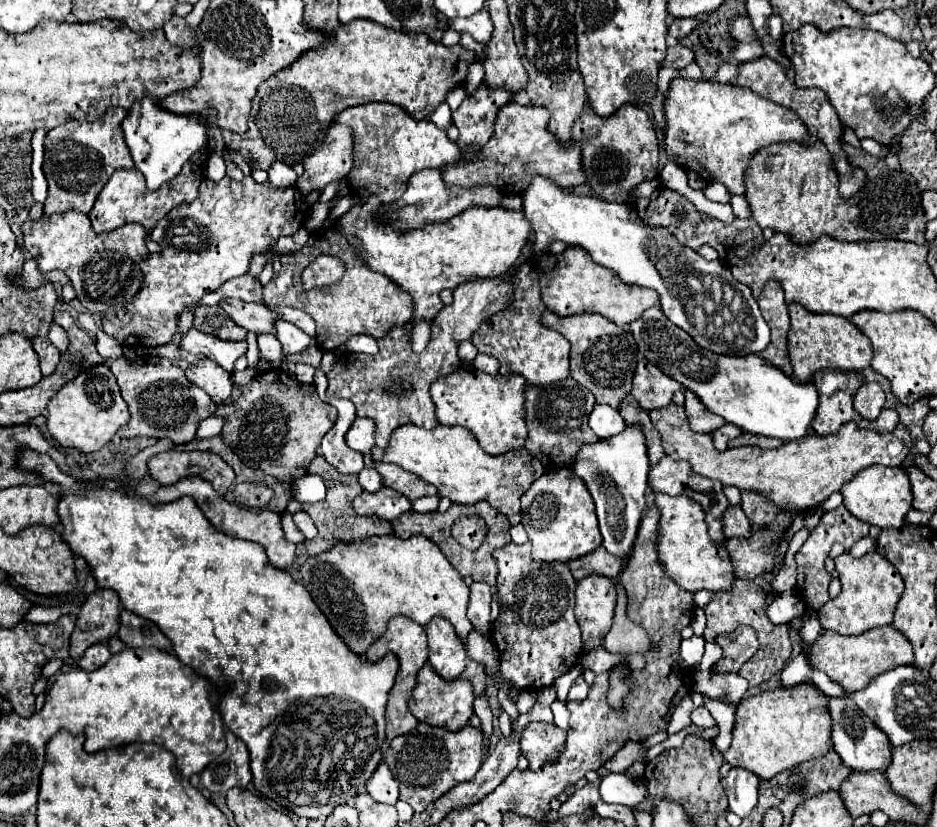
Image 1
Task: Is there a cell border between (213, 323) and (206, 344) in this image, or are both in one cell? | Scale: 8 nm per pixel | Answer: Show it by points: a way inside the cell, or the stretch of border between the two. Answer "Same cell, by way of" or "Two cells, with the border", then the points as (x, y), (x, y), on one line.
Two cells, with the border (193, 326), (195, 326), (196, 329), (203, 331), (204, 333), (209, 333), (214, 337), (219, 337), (222, 341), (246, 342)

